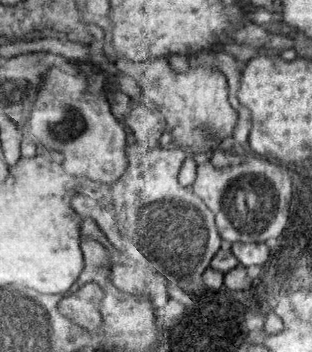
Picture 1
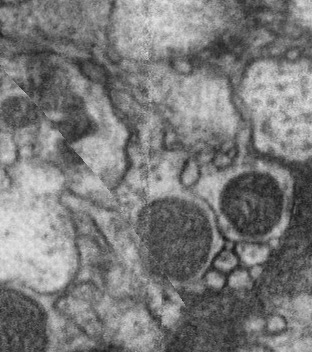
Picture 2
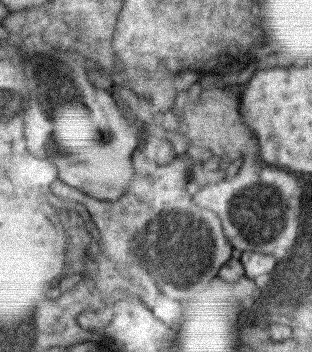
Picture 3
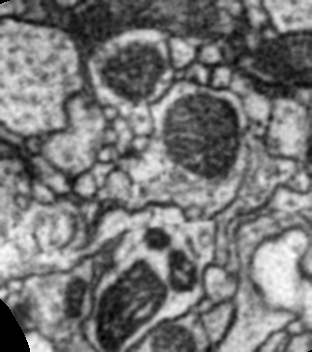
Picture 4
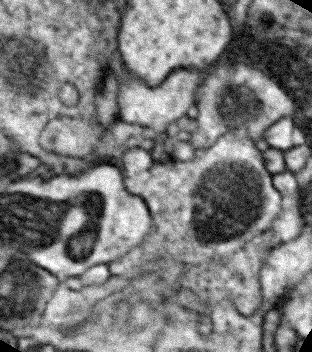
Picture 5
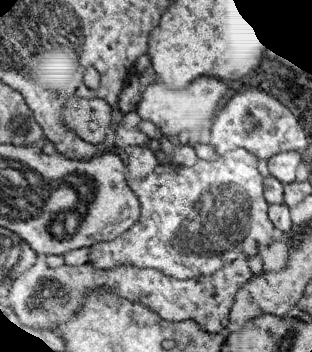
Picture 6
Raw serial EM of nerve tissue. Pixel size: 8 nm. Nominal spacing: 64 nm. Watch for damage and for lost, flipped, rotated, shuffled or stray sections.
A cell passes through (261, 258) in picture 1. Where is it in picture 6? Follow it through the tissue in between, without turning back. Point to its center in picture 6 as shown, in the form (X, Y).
(283, 165)

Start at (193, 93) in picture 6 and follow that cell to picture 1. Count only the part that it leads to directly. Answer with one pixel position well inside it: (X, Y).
(196, 109)

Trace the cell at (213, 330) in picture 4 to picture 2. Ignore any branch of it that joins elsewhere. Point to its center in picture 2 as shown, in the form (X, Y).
(7, 152)

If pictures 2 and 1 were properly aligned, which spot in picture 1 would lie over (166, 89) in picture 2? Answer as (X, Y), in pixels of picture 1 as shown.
(163, 89)

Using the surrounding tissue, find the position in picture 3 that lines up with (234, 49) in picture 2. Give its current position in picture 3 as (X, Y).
(241, 58)

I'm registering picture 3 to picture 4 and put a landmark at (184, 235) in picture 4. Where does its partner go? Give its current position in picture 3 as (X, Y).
(94, 163)

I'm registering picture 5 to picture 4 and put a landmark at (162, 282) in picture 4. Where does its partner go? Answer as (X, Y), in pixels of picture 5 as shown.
(62, 233)

